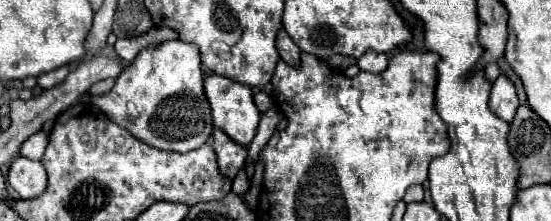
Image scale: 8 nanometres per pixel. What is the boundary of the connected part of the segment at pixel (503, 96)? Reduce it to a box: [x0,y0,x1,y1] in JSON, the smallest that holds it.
[489,76,519,124]

